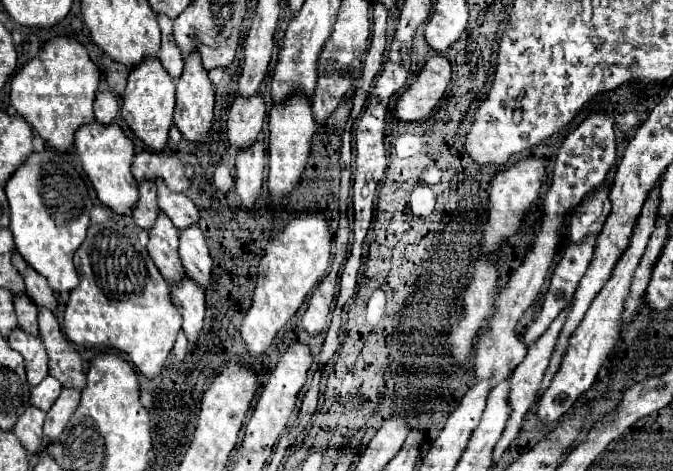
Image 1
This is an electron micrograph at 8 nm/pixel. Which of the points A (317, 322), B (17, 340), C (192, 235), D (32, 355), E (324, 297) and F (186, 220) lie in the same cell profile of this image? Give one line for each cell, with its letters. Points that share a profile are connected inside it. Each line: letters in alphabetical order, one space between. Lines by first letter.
A E
B D
C
F

